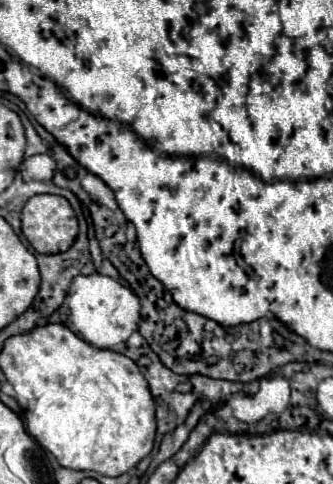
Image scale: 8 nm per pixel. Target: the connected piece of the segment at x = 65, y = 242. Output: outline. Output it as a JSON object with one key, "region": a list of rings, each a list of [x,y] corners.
{"region":[[[35,195],[23,207],[21,231],[31,243],[31,247],[39,253],[61,253],[67,251],[79,233],[79,223],[71,203],[59,195]]]}

